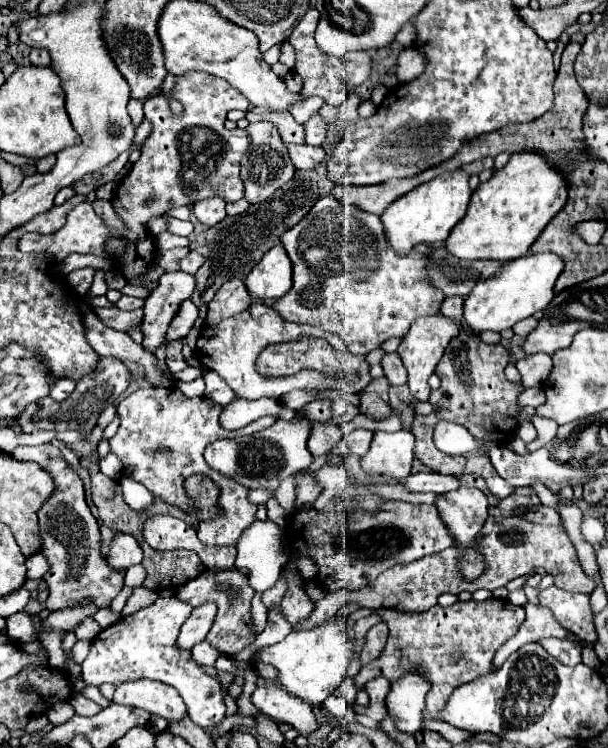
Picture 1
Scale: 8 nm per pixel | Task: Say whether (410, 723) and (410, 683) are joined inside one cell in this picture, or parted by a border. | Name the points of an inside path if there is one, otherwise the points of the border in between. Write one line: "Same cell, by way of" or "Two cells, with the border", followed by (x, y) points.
Same cell, by way of (413, 704)

